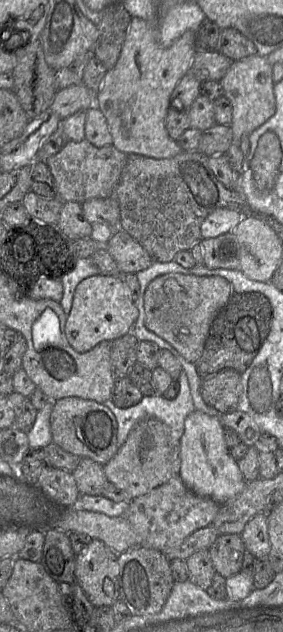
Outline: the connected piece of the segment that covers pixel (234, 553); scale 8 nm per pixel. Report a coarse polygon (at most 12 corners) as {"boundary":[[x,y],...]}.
{"boundary":[[240,534],[219,535],[208,548],[225,578],[241,570]]}

